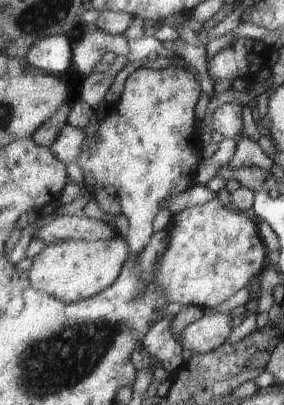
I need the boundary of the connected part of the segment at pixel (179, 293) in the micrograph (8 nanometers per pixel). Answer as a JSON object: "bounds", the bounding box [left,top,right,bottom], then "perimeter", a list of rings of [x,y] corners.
{"bounds":[159,197,268,309],"perimeter":[[[219,197],[174,214],[167,225],[171,229],[171,249],[163,257],[159,273],[159,291],[167,293],[171,303],[215,309],[237,291],[247,287],[264,270],[268,249],[249,217],[225,205]]]}

